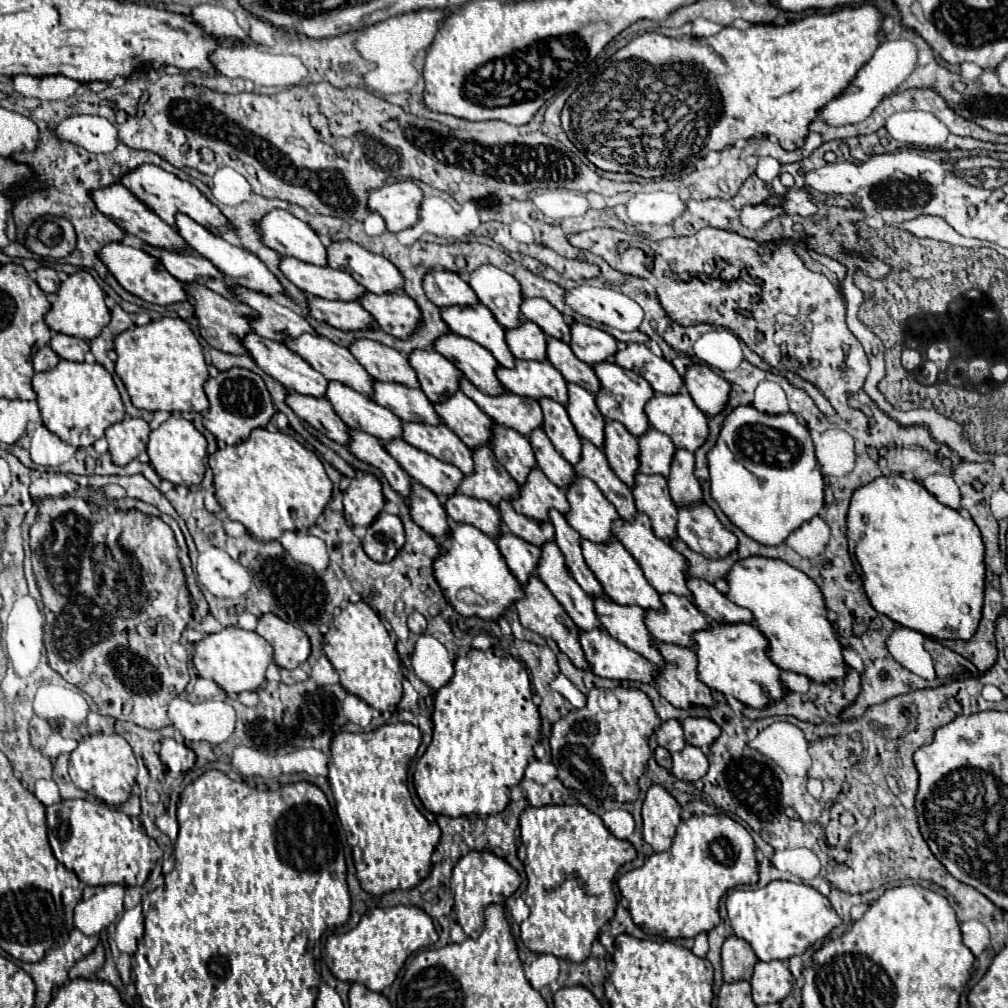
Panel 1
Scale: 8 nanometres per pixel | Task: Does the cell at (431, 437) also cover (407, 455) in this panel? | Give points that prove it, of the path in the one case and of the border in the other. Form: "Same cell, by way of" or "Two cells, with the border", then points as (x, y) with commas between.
Two cells, with the border (402, 438), (407, 444), (427, 454), (431, 454), (437, 460), (453, 464), (465, 476)

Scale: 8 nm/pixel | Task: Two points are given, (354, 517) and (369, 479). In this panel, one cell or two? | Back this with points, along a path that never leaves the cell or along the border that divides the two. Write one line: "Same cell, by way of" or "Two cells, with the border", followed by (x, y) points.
Same cell, by way of (356, 517), (366, 504)

